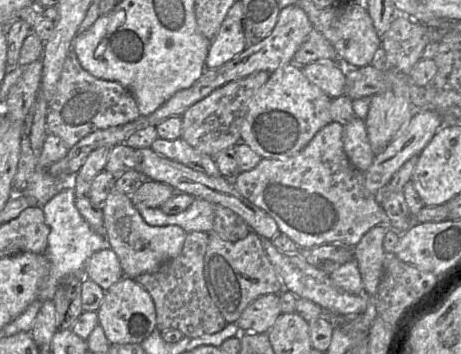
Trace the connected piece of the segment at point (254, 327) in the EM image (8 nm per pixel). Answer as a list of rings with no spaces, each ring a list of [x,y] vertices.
[[[269,293],[252,301],[235,324],[240,332],[267,333],[281,313],[280,294]]]

